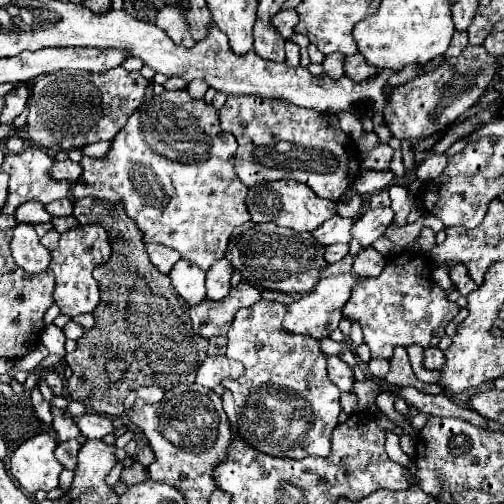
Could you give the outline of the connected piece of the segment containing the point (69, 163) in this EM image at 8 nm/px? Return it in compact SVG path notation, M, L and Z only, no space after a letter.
M65 160L65 162L55 162L51 168L51 176L57 180L71 180L75 182L81 176L81 164L73 162L73 160Z

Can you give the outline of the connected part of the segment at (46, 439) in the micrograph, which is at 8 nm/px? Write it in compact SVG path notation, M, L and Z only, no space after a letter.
M37 434L25 440L9 458L9 472L29 492L53 490L59 486L63 466L53 456L57 440L51 434Z

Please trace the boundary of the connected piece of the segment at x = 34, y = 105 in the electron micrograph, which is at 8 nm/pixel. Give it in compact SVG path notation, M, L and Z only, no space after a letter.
M121 66L105 70L103 74L63 70L39 76L29 98L27 136L35 146L53 150L51 154L61 150L69 152L101 140L113 140L131 116L131 110L143 102L145 86L147 80L139 72L127 72Z

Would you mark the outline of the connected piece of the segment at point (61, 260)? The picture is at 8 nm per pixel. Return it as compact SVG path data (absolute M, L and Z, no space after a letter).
M87 224L87 226L77 226L61 234L59 248L51 252L51 270L55 274L55 290L53 290L53 300L61 308L63 314L67 316L77 316L85 312L93 312L95 306L99 306L101 296L99 296L99 282L93 278L93 270L101 264L105 264L111 258L111 240L105 228L99 224Z

